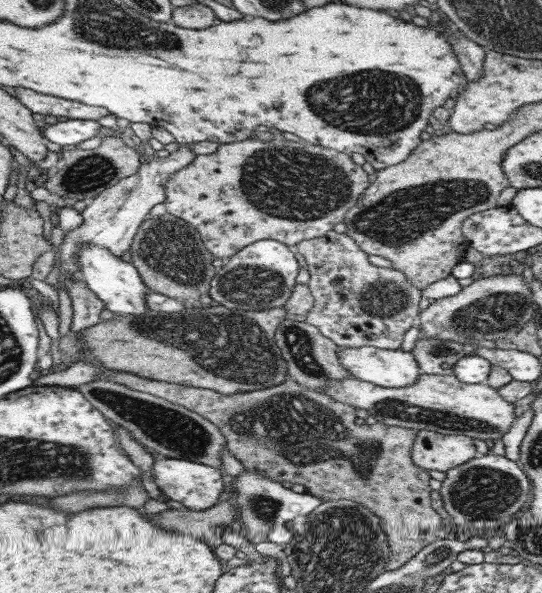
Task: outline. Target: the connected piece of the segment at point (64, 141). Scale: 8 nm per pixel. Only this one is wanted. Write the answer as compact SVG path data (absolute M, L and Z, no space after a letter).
M59 119L54 125L44 125L44 138L64 148L73 148L76 143L90 139L98 133L97 121Z

